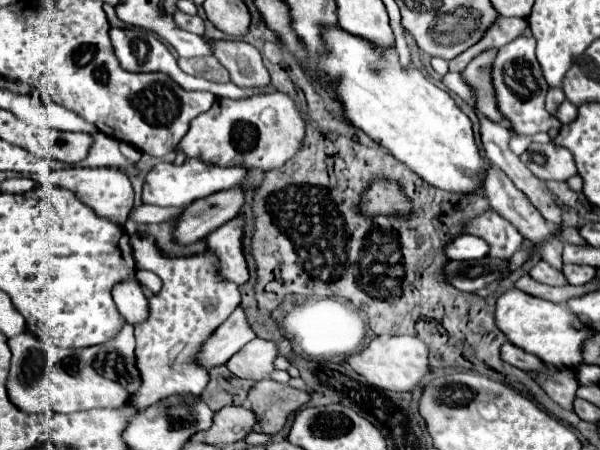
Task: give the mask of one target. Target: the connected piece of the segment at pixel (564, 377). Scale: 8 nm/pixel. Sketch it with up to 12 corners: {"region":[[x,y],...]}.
{"region":[[573,370],[555,378],[529,372],[529,376],[563,408],[573,410],[579,388]]}

